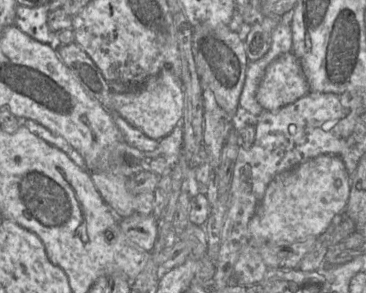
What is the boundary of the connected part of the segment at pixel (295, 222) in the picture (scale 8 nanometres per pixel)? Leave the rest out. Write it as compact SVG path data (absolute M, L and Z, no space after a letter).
M322 154L276 175L249 222L253 244L294 243L318 237L335 215L344 212L350 194L350 176L341 158Z

